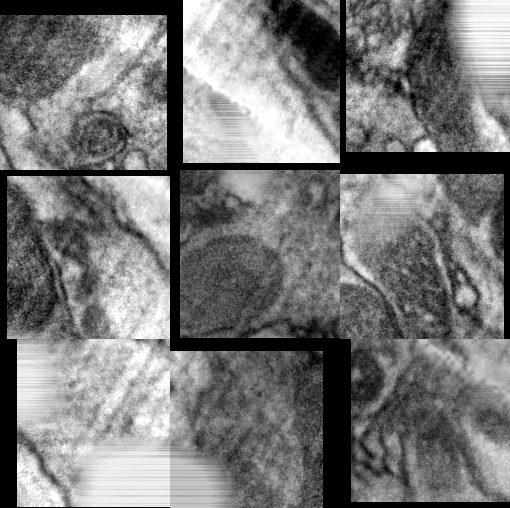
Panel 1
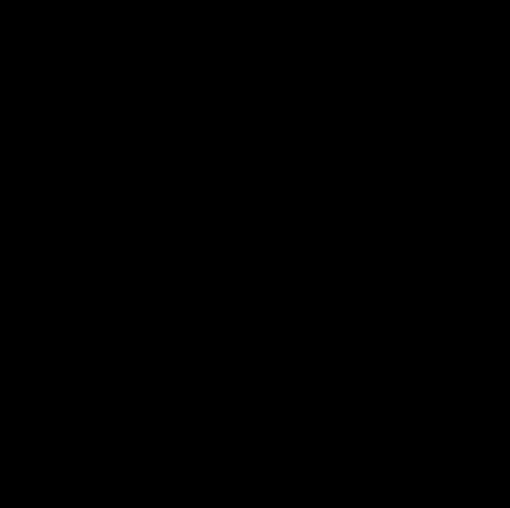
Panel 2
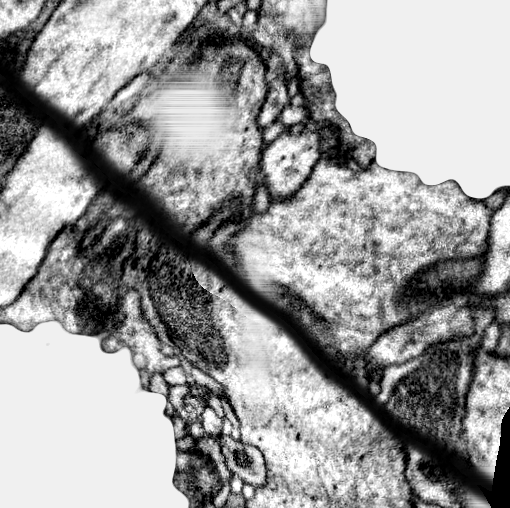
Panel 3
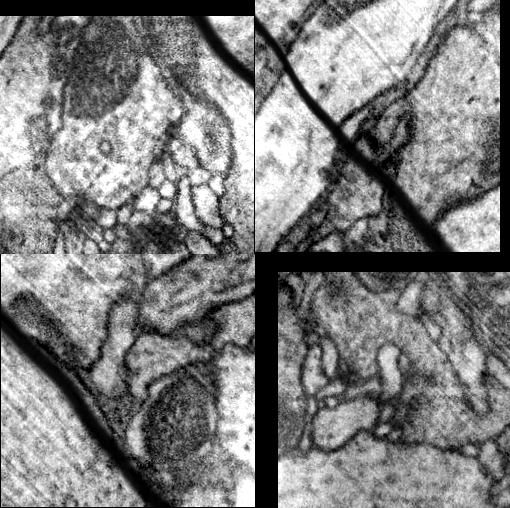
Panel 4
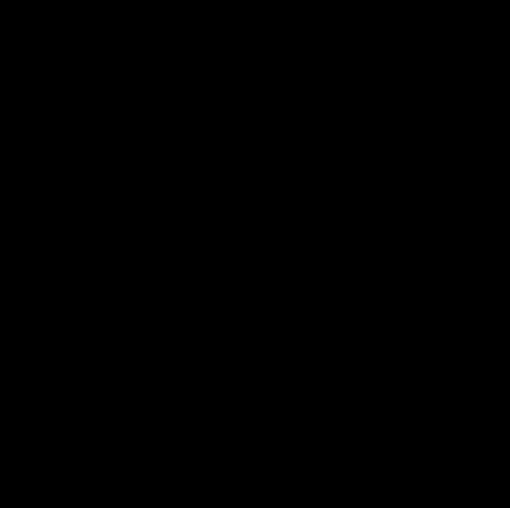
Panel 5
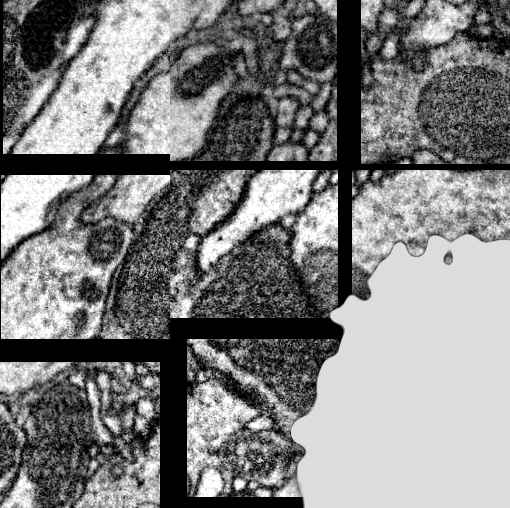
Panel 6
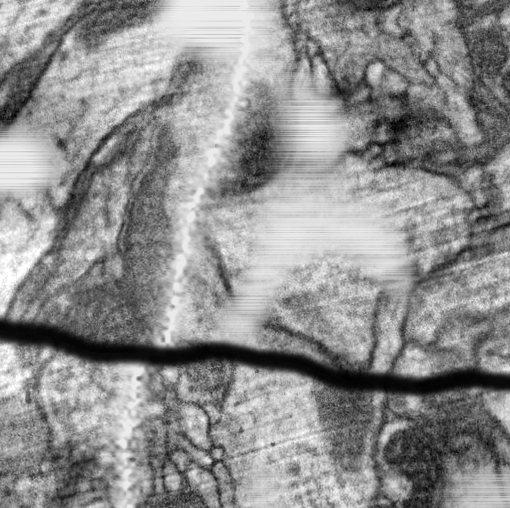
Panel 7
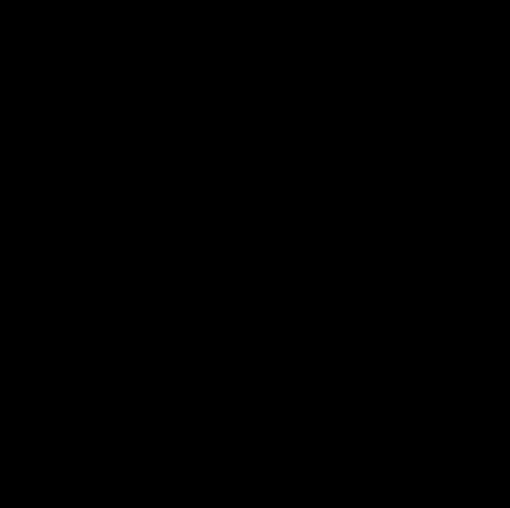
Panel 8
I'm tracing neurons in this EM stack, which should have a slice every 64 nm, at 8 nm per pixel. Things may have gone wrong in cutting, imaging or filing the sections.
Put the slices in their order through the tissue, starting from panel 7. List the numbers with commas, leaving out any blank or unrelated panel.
7, 4, 3, 1, 6

